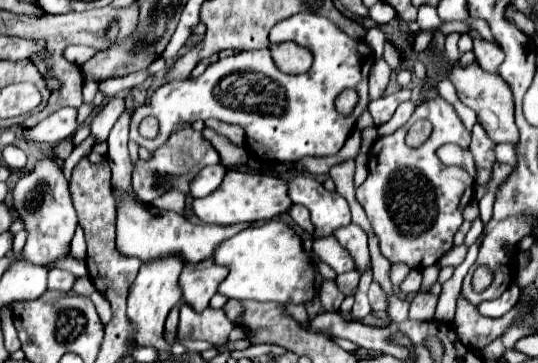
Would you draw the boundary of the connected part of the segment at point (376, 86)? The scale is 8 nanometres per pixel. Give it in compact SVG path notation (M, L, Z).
M383 58L376 59L370 71L370 99L378 99L384 95L388 83L390 83L392 69Z

